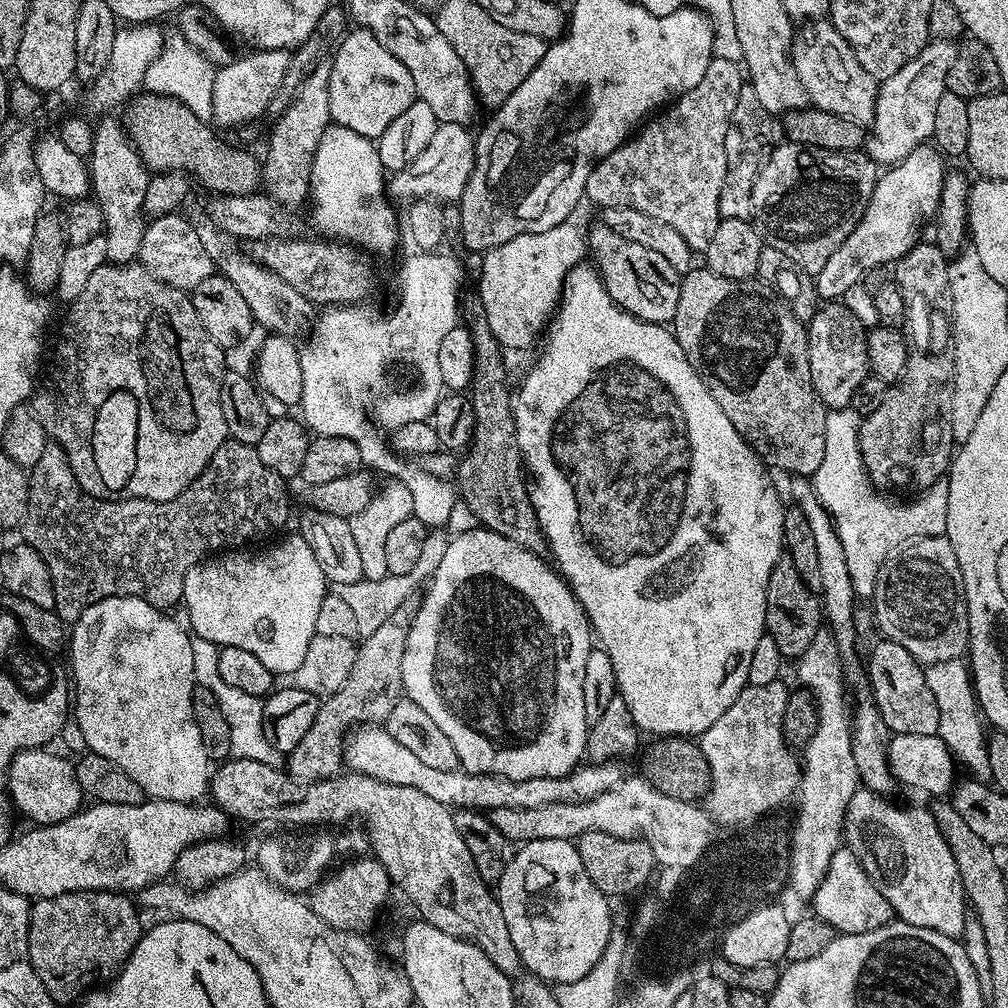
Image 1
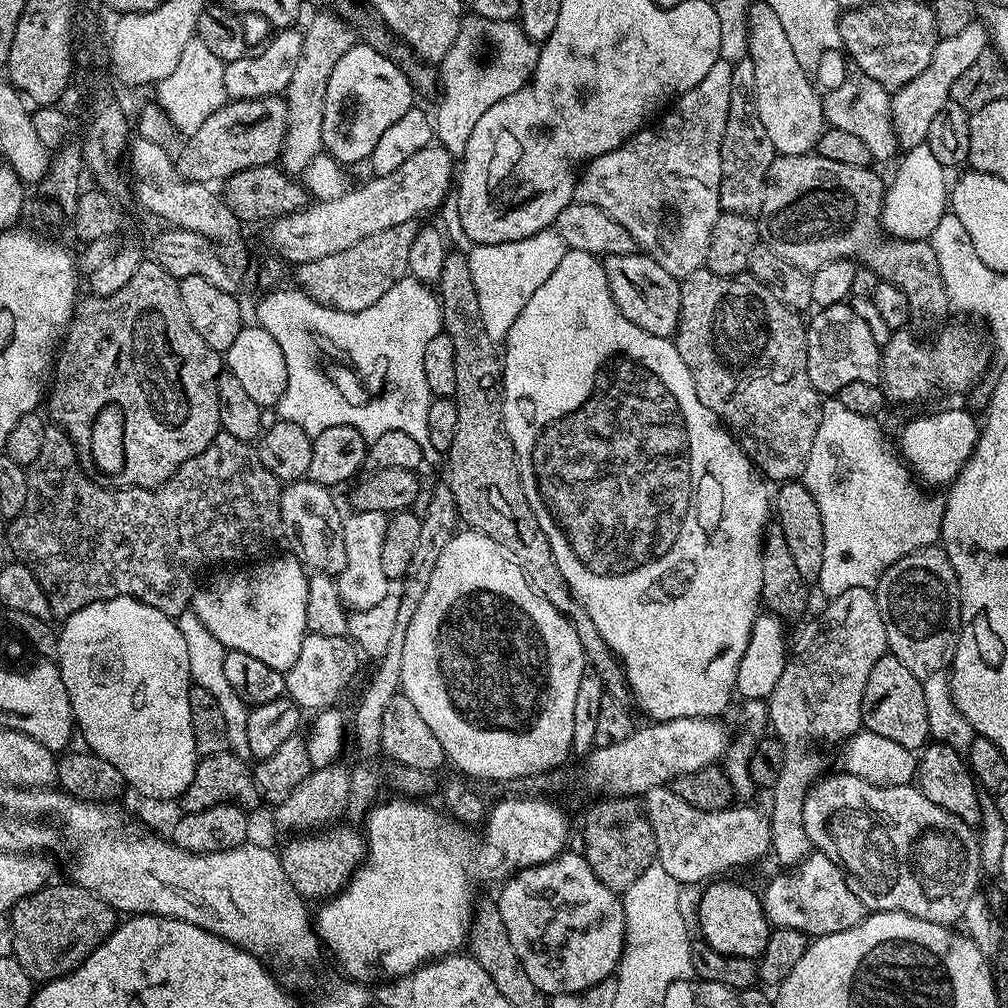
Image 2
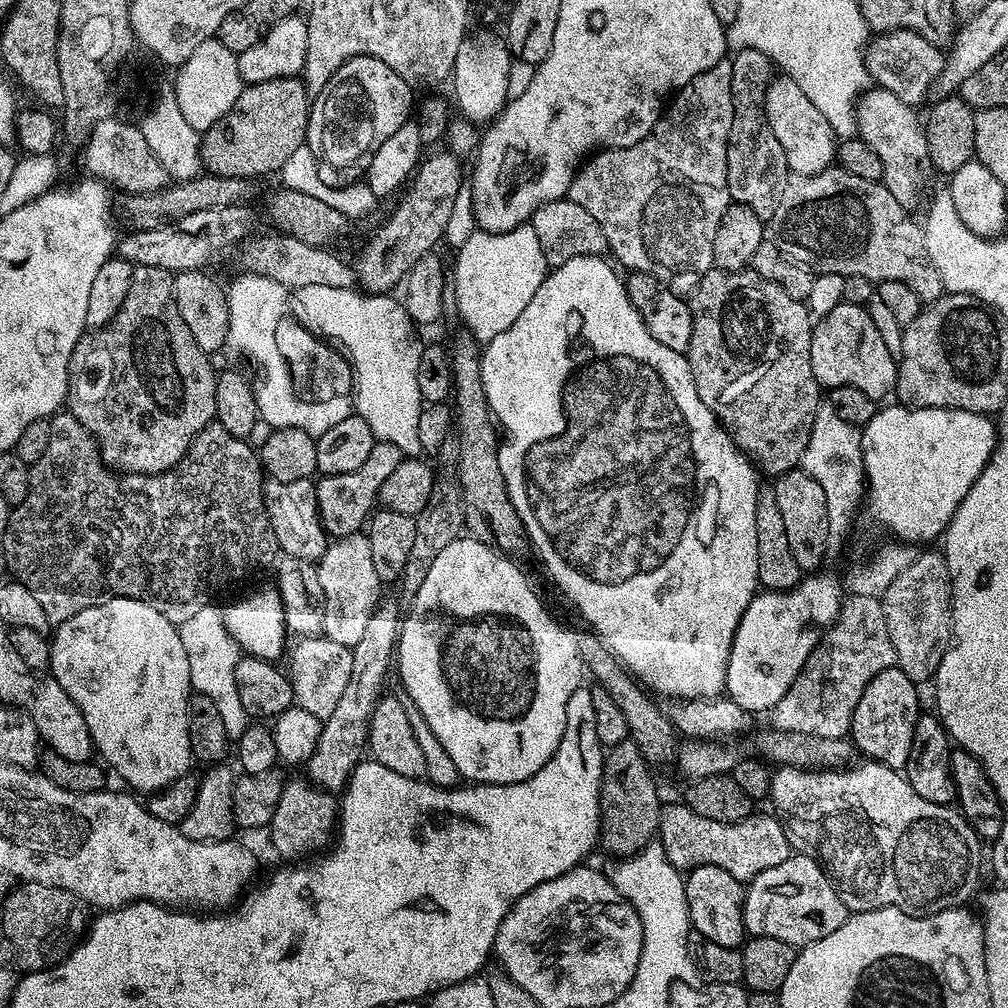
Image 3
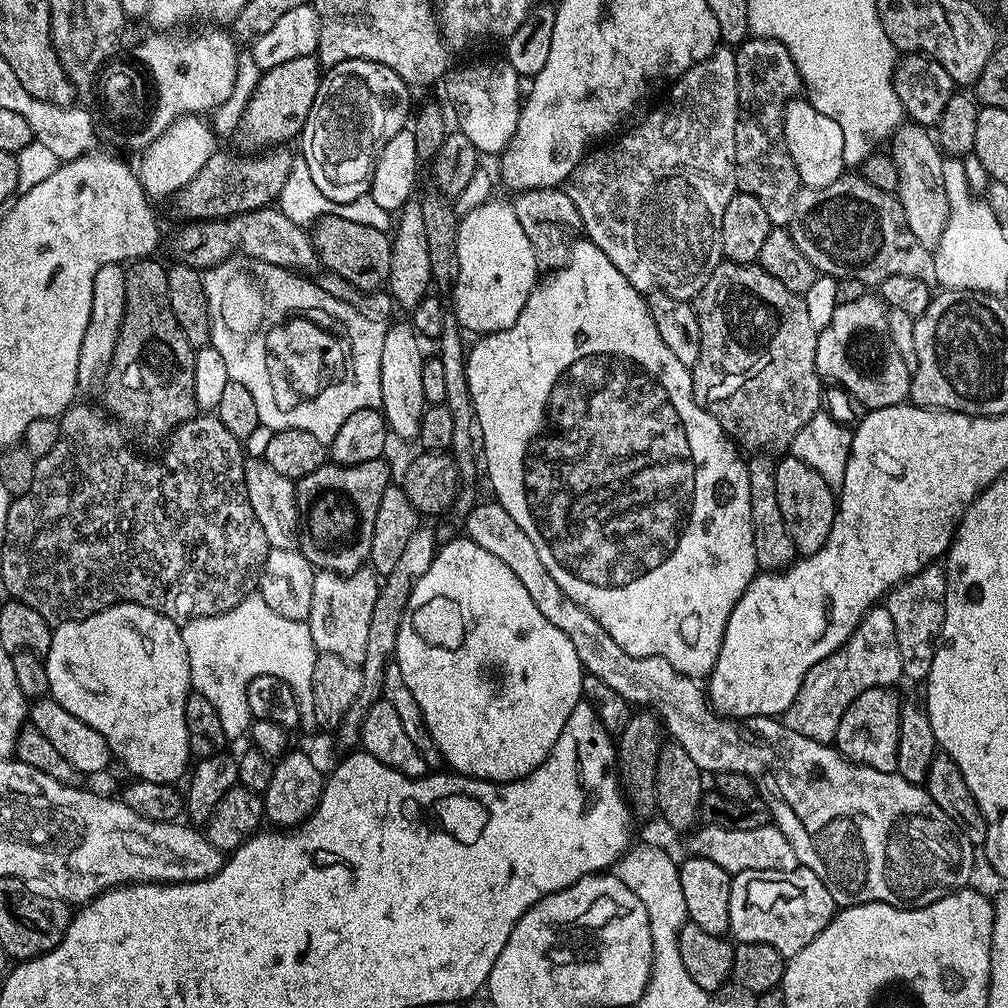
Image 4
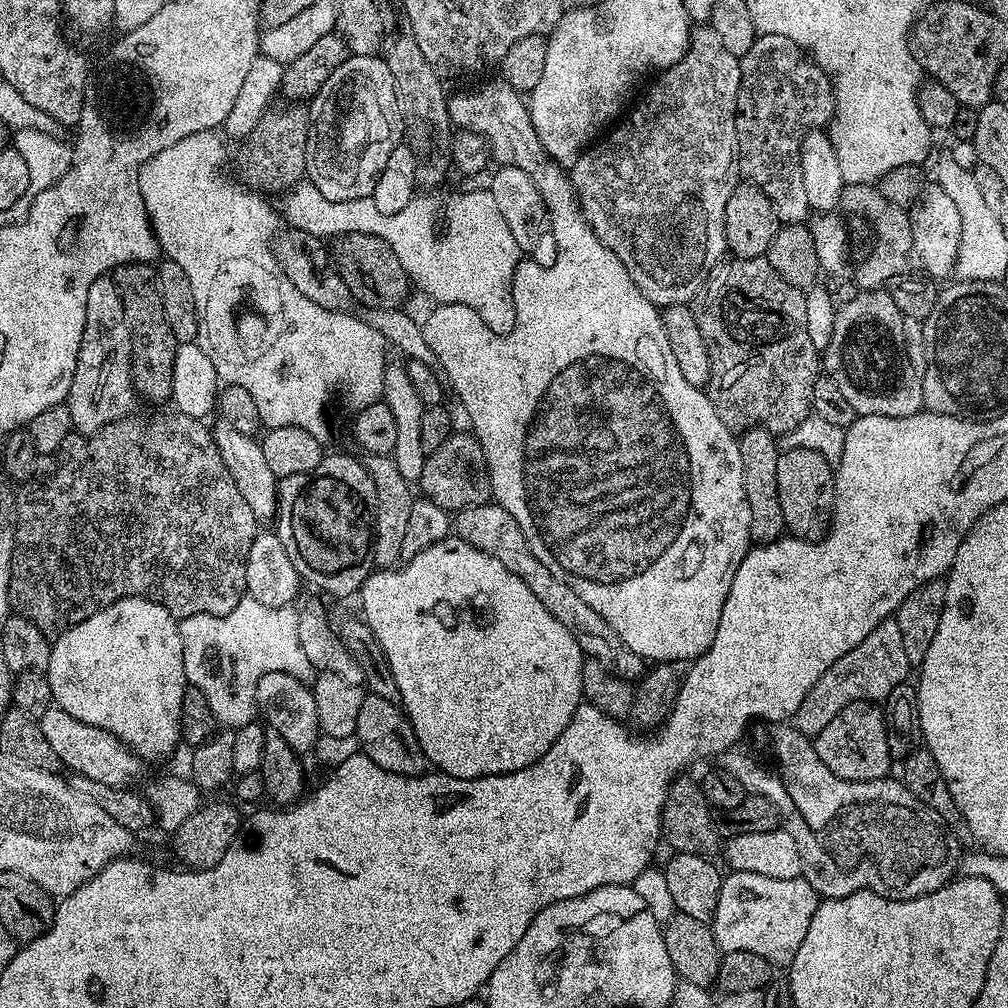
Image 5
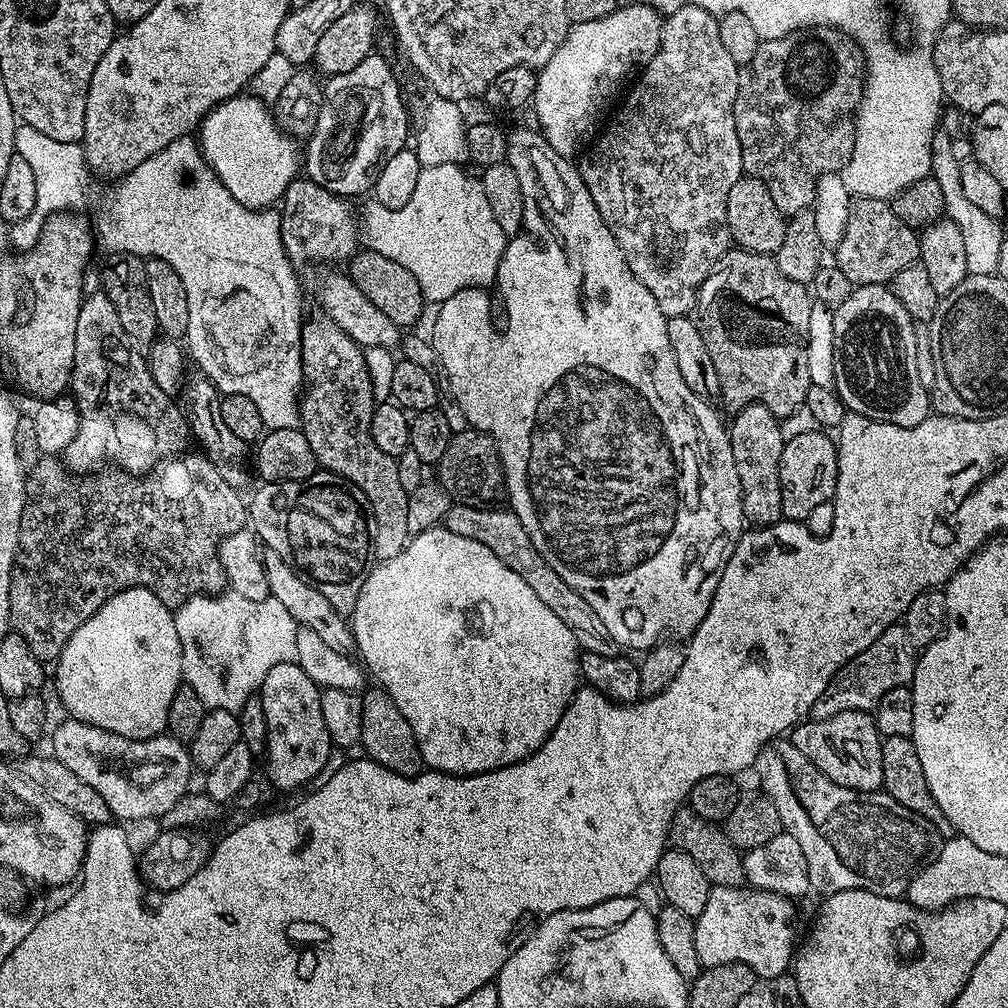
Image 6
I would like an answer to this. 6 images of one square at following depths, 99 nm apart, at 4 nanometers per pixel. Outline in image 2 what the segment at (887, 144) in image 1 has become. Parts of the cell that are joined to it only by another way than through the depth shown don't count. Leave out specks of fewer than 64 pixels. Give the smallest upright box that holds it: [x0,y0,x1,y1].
[891,22,990,150]

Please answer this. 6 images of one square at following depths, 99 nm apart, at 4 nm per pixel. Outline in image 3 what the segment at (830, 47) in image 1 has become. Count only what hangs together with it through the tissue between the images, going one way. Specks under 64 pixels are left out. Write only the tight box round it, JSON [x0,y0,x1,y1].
[856,86,930,210]

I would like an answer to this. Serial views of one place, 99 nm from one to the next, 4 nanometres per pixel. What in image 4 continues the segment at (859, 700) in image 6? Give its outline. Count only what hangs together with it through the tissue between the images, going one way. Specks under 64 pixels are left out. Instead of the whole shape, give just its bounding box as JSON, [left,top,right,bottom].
[783,606,903,744]

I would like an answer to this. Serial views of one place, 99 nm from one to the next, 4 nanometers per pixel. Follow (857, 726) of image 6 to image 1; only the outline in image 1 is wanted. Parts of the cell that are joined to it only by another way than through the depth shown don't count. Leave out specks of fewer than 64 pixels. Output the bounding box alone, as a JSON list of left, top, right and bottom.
[866,638,938,736]

